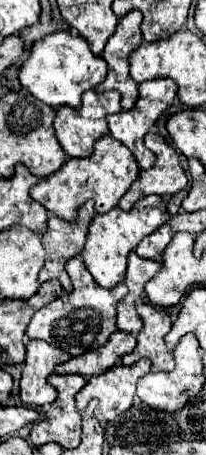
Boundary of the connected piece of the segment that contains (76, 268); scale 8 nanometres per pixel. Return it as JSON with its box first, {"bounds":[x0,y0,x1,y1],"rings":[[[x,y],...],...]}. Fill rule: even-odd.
{"bounds":[28,258,128,356],"rings":[[[72,258],[66,264],[68,276],[72,276],[72,294],[60,296],[54,302],[42,306],[28,324],[28,338],[50,342],[62,350],[66,350],[70,356],[84,354],[86,350],[94,350],[94,346],[102,346],[110,334],[116,332],[116,304],[128,294],[128,288],[124,284],[106,290],[96,284],[92,274],[86,270],[82,258]]]}

